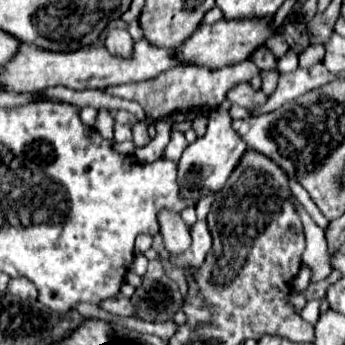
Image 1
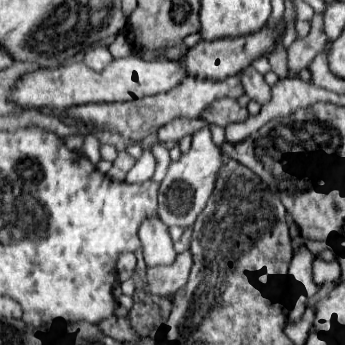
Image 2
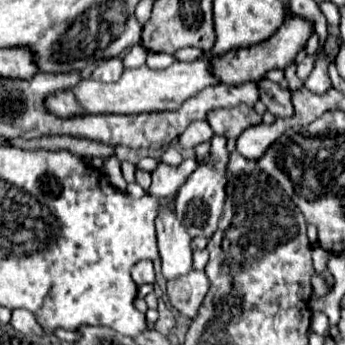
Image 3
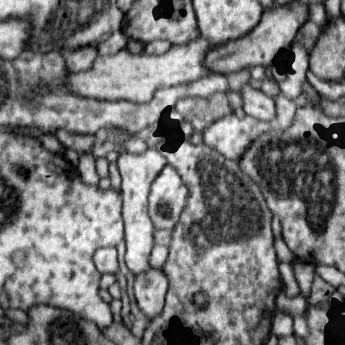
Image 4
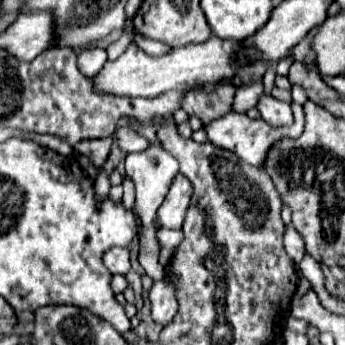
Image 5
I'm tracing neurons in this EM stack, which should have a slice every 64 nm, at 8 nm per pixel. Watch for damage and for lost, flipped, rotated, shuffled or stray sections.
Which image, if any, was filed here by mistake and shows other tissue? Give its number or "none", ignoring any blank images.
none

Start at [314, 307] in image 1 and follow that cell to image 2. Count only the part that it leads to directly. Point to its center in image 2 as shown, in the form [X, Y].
[299, 333]

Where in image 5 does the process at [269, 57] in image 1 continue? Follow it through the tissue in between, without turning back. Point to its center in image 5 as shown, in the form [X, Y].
[278, 113]

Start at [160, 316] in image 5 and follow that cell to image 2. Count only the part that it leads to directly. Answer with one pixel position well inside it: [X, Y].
[163, 281]

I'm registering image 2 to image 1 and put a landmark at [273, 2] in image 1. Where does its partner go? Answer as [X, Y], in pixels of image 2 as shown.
[257, 19]

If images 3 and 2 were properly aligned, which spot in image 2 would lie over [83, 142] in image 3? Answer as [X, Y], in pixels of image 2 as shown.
[67, 128]

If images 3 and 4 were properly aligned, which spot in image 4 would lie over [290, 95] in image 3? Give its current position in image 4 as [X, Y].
[264, 91]

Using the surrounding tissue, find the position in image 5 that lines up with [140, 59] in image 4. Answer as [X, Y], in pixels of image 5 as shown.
[150, 59]

